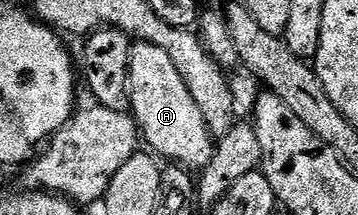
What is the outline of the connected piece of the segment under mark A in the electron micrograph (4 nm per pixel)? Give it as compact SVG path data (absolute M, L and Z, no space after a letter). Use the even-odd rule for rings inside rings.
M135 44L130 50L130 109L132 116L138 123L141 136L151 145L159 158L165 159L170 163L177 163L183 169L191 171L201 171L214 155L215 138L206 126L204 115L200 107L196 107L196 99L188 91L180 71L176 71L176 63L168 59L168 51L160 51L160 47L155 45Z

